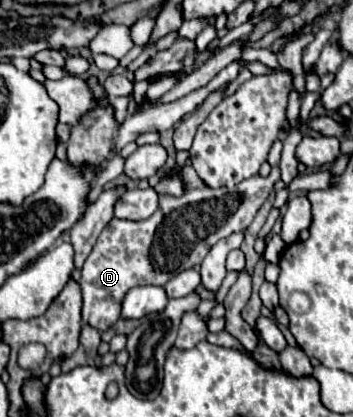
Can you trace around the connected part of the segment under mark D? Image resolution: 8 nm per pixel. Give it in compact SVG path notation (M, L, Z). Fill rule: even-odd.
M183 166L183 168L173 168L169 170L163 178L173 178L175 174L181 176L183 180L183 196L169 196L169 194L159 194L159 210L141 222L131 222L131 220L119 220L113 218L101 232L93 252L89 254L89 258L83 264L81 270L81 292L83 292L83 324L91 324L95 326L99 332L107 330L109 326L113 326L119 320L121 314L121 300L125 296L125 292L133 286L139 284L149 284L149 286L165 286L171 278L171 272L165 272L163 268L173 268L173 276L195 268L203 262L203 258L207 256L207 252L211 250L211 246L221 240L227 238L233 232L239 230L247 230L249 224L253 222L257 210L263 206L263 202L269 198L269 194L275 190L275 182L279 180L279 166L271 168L269 176L253 176L249 180L239 182L239 186L235 188L209 188L197 174L193 166Z

